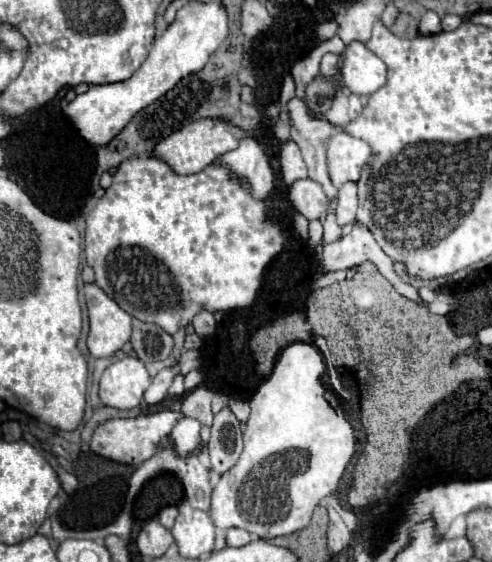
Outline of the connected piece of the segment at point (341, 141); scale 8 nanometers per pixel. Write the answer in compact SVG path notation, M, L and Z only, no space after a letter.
M334 132L328 144L326 162L330 180L336 188L340 188L348 180L356 182L368 160L370 160L370 146L364 140L354 138L346 132Z

